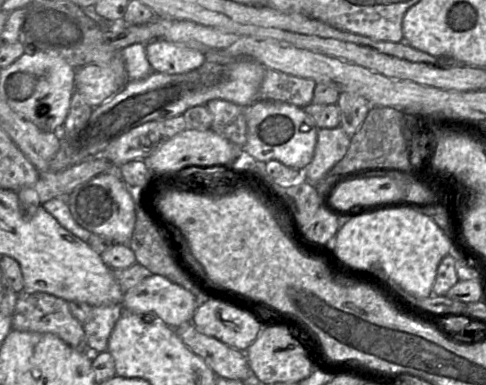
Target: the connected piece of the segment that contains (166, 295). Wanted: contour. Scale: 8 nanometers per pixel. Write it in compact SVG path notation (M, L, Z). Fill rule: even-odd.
M149 275L147 276L142 282L140 282L136 287L131 288L130 290L128 290L127 292L124 293L121 305L123 307L123 313L137 313L137 314L144 314L144 315L153 315L154 317L158 318L161 322L163 322L164 324L166 324L167 326L171 327L171 328L178 328L181 325L185 325L187 323L190 323L192 321L192 317L199 305L199 301L205 301L205 299L203 300L198 300L197 297L195 297L191 292L189 292L188 290L184 289L183 287L175 284L174 282L170 281L169 279L160 276L160 275Z

